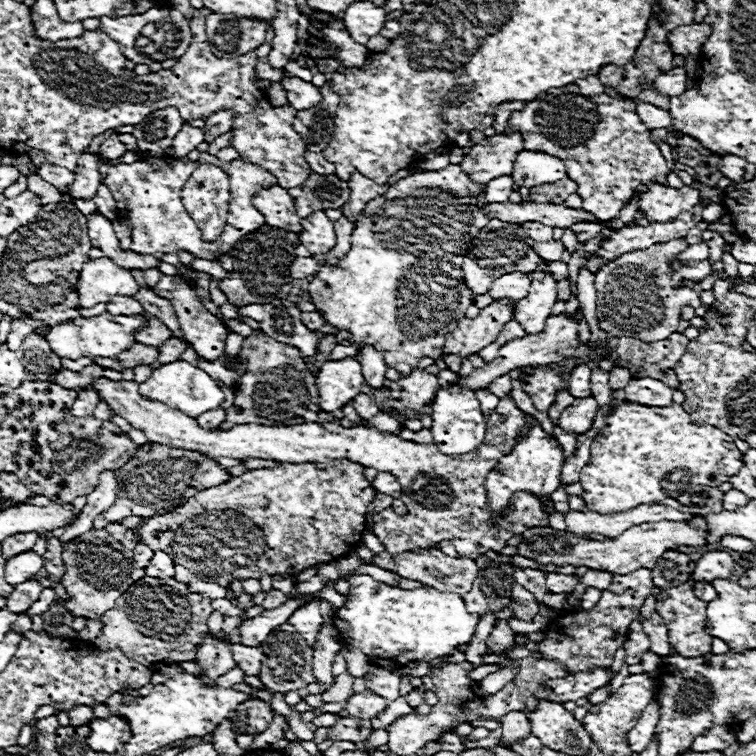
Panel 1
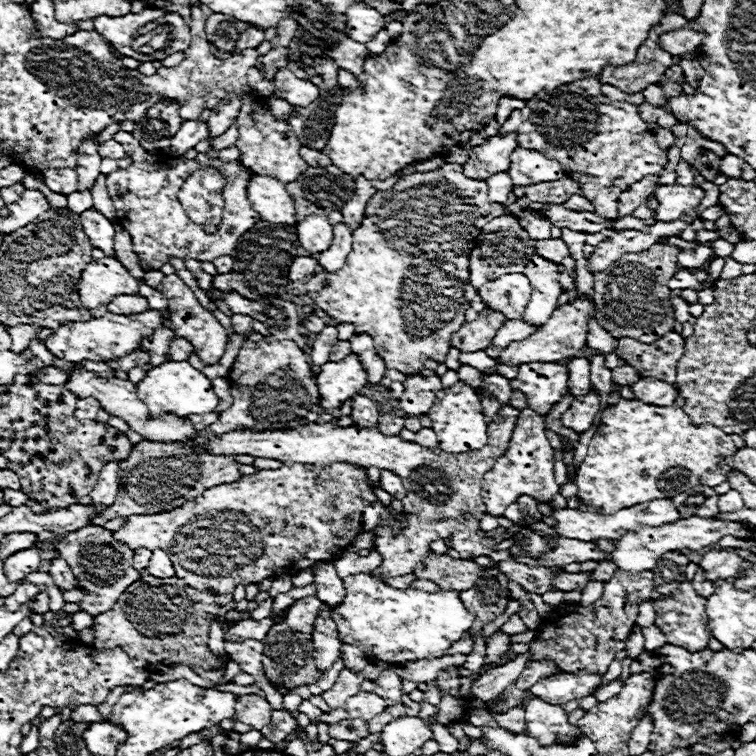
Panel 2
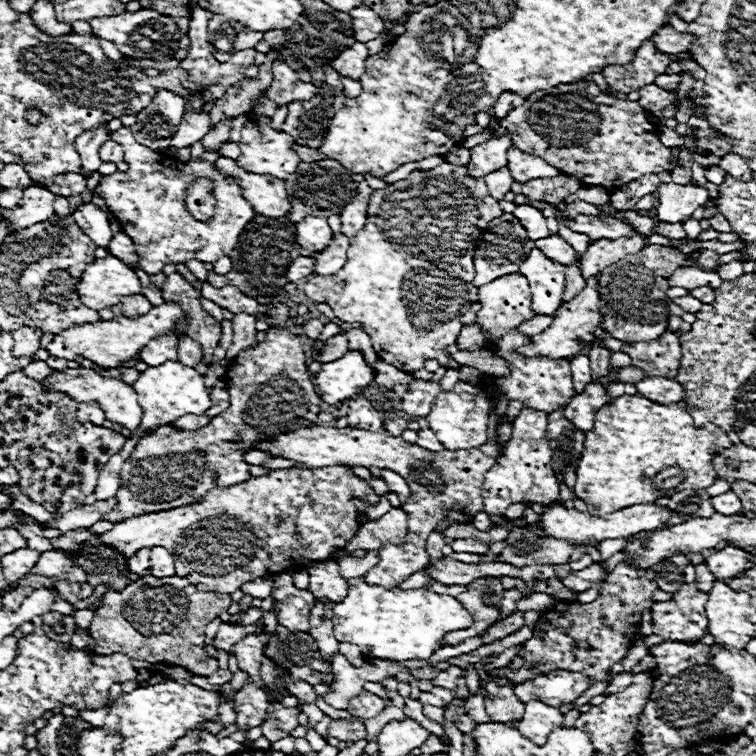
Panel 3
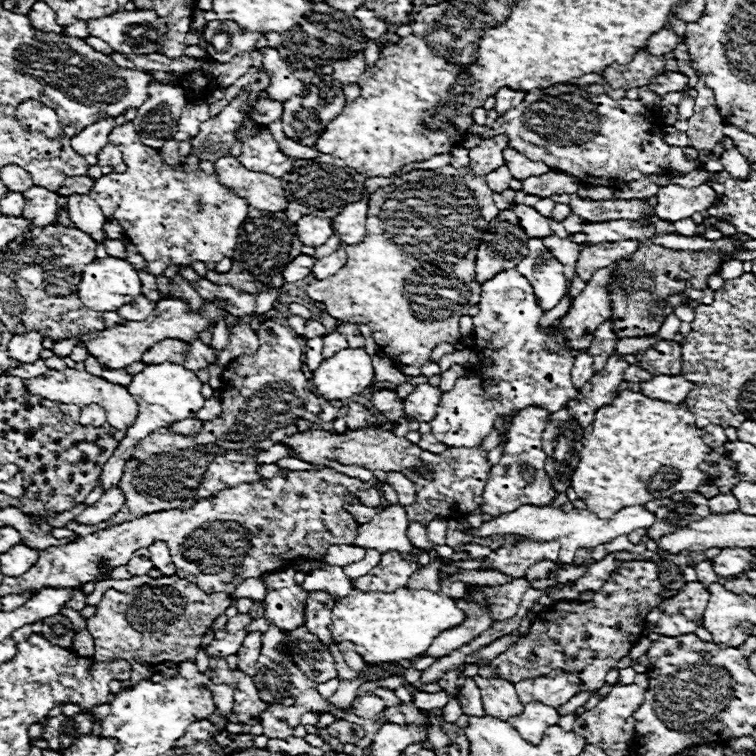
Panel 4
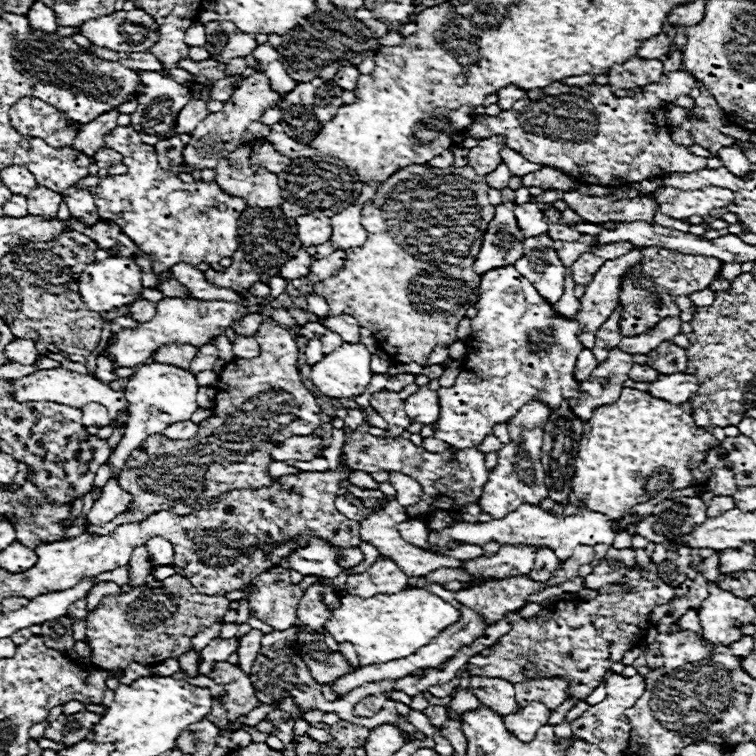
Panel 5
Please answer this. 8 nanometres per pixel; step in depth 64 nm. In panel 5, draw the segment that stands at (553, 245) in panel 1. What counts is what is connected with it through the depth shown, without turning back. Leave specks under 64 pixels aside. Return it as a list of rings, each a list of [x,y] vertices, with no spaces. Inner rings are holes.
[[[582,236],[580,240],[574,240],[574,242],[554,242],[554,248],[558,250],[558,256],[562,258],[562,264],[566,266],[566,270],[574,264],[578,254],[592,250],[594,246],[596,246],[596,238],[588,238],[588,236]]]

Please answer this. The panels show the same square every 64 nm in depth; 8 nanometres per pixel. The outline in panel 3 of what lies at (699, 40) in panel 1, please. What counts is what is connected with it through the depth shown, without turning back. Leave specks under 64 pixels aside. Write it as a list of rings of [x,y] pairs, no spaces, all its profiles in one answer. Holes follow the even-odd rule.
[[[662,26],[662,30],[658,30],[652,38],[654,48],[662,54],[678,54],[678,52],[688,52],[690,44],[694,40],[694,36],[686,34],[686,32],[676,32],[672,26]]]

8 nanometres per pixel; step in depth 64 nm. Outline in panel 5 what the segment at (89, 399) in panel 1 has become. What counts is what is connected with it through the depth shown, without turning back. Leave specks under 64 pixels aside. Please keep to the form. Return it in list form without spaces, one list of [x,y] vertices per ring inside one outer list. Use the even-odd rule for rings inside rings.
[[[90,404],[90,406],[82,408],[82,424],[104,428],[104,426],[112,426],[112,418],[106,408],[102,408],[98,404]]]

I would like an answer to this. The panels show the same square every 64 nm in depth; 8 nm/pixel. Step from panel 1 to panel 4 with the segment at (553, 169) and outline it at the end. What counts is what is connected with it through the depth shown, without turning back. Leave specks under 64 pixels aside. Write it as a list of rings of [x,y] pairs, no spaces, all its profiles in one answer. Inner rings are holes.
[[[514,148],[504,150],[504,162],[510,168],[510,174],[518,180],[524,180],[528,176],[540,176],[550,170],[544,162],[532,162],[524,154],[518,154]]]

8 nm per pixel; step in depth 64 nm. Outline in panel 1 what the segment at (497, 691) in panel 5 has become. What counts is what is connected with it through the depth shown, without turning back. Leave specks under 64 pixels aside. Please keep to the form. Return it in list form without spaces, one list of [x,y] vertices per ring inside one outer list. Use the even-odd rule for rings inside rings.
[[[508,712],[502,718],[498,718],[502,724],[502,740],[504,742],[516,742],[518,738],[530,736],[530,722],[524,712]]]

